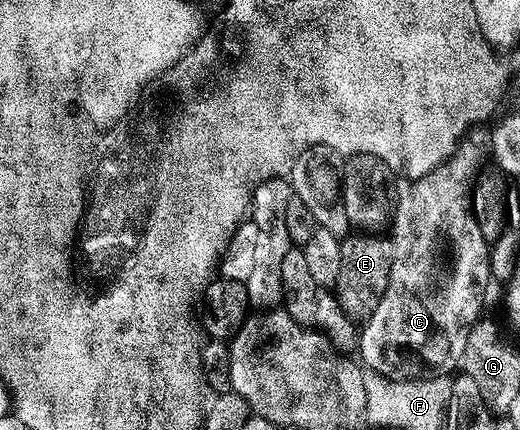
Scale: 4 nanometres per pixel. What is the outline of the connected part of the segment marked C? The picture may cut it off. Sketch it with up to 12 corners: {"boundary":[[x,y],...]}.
{"boundary":[[487,148],[396,201],[391,278],[359,328],[380,376],[456,369],[491,281],[471,207]]}

